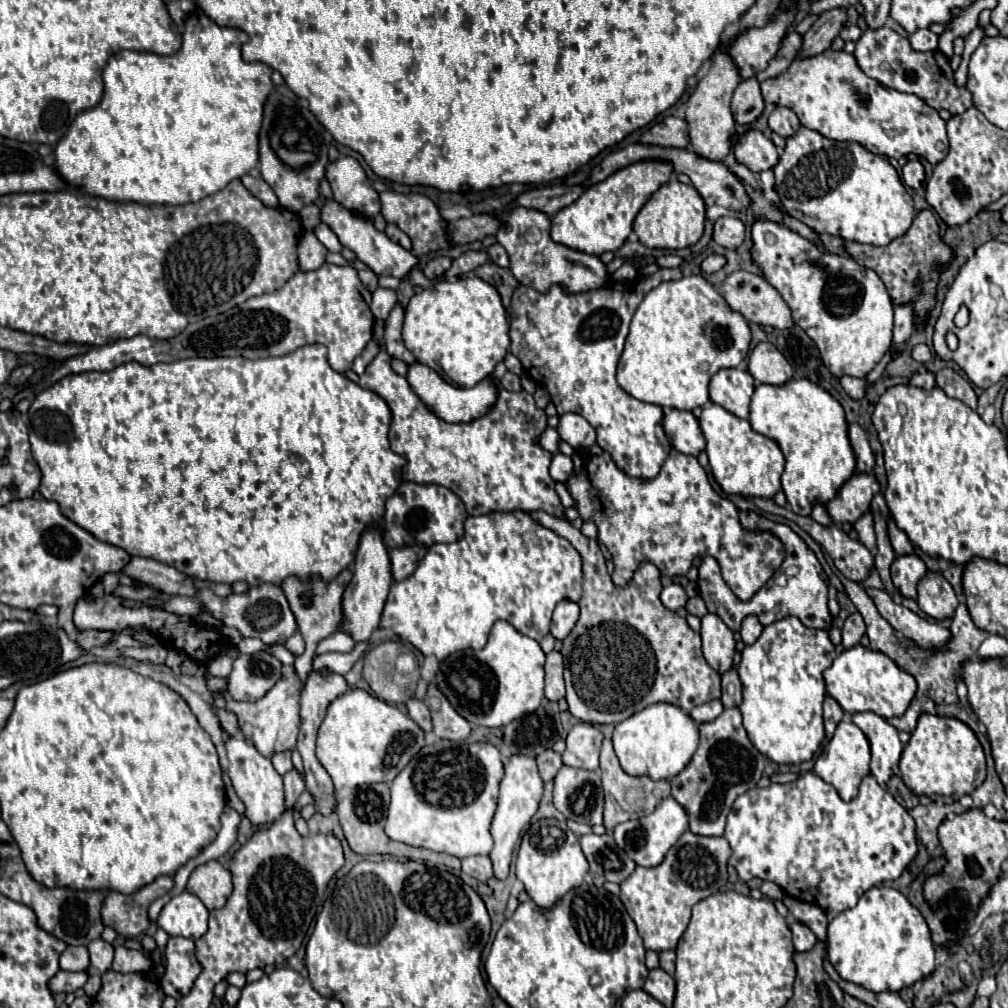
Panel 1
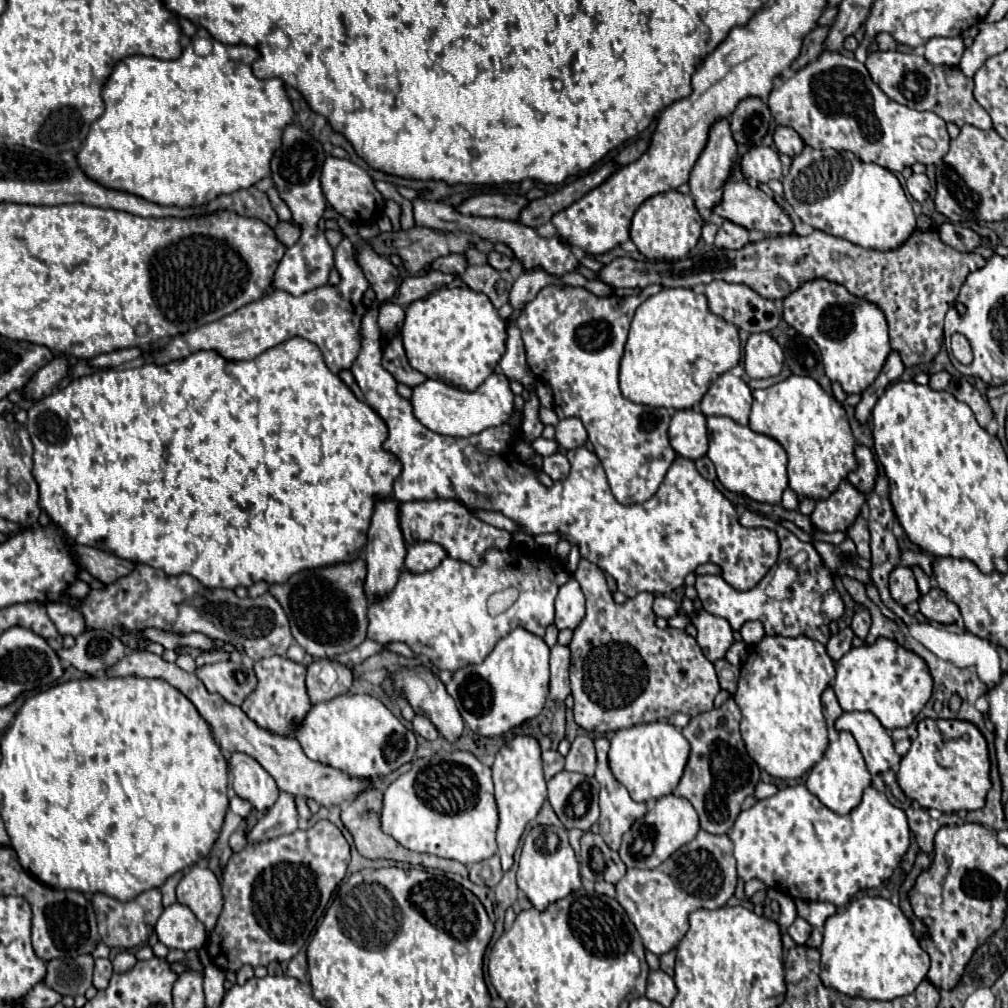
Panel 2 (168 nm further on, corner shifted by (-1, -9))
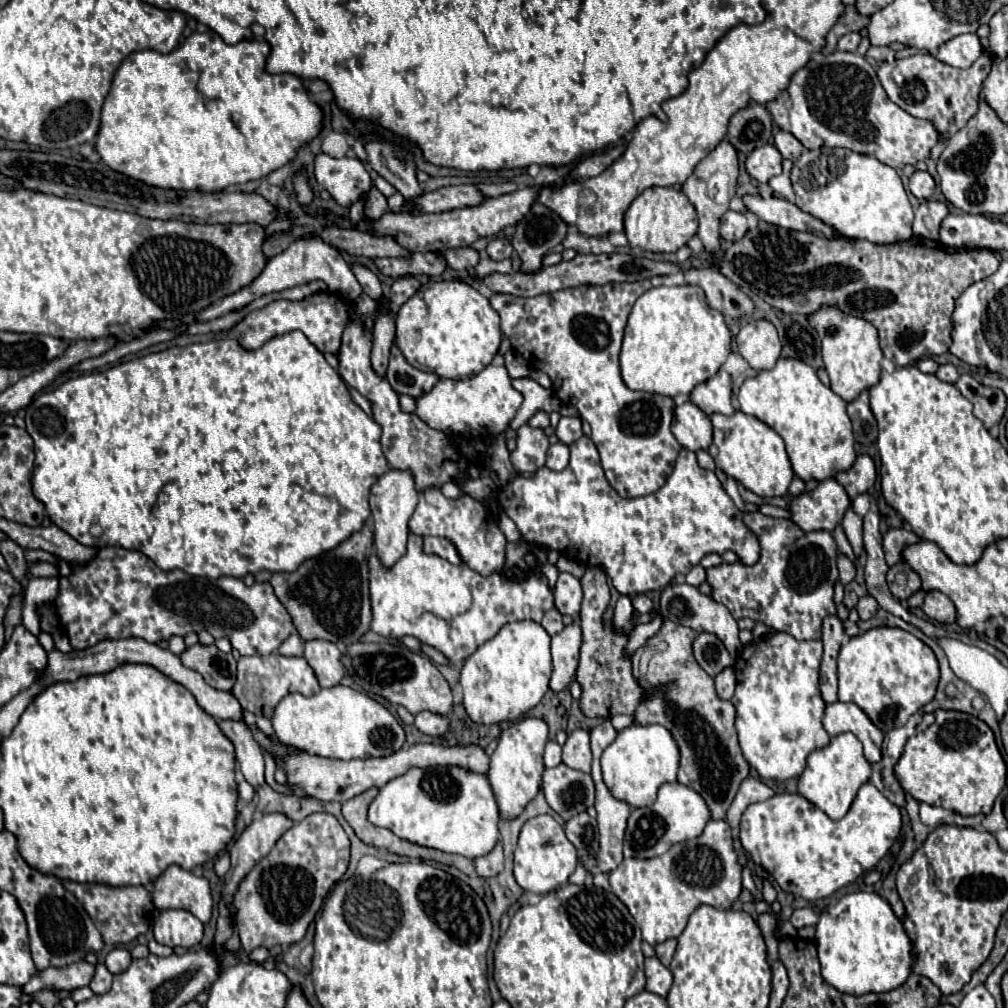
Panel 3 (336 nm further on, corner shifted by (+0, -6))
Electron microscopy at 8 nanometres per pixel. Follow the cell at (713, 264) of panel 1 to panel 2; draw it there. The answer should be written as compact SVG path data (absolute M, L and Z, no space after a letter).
M812 231L810 235L772 235L764 237L760 241L748 243L746 247L738 251L706 251L700 257L686 257L678 261L636 261L632 257L616 257L610 263L602 265L598 271L598 279L606 283L608 287L614 289L634 289L634 287L648 287L648 285L662 285L662 287L694 287L700 283L710 283L714 279L724 279L728 283L742 283L754 289L758 295L770 301L782 301L788 293L796 291L802 283L814 281L814 279L828 279L830 283L844 285L850 295L858 299L866 299L884 313L888 321L888 331L890 331L890 347L892 351L898 351L902 357L904 367L916 367L930 363L940 347L942 347L942 325L944 325L944 315L950 307L956 307L956 297L966 281L968 273L976 271L978 267L984 267L986 259L980 253L960 253L948 245L944 245L938 237L936 231L914 231L910 239L900 245L898 249L892 251L876 251L876 249L864 249L860 245L854 245L846 239L826 235L824 231Z

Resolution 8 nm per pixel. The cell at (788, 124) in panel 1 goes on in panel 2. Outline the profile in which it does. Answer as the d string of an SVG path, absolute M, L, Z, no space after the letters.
M776 127L776 131L774 131L774 143L778 147L778 153L784 153L788 157L796 157L804 149L804 141L790 127Z

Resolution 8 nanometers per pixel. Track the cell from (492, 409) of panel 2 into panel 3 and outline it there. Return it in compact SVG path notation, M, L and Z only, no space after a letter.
M487 366L473 378L467 380L439 380L429 392L417 398L415 414L445 434L465 436L465 438L493 438L501 434L509 422L515 418L521 406L521 394L511 386L511 378L503 366Z

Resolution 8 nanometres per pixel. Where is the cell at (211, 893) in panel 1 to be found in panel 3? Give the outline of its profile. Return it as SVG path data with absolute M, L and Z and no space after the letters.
M169 866L153 886L153 902L157 908L183 908L203 924L211 920L213 898L209 880L181 866Z

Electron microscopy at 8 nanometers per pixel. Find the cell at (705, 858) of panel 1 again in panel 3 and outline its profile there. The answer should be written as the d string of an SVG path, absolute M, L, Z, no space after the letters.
M709 820L699 838L673 844L663 856L657 856L653 860L625 858L609 874L609 882L611 882L613 894L629 908L637 926L641 928L645 942L649 942L651 946L657 946L669 938L679 938L687 924L689 914L697 906L709 904L717 910L727 910L727 908L731 908L731 904L737 900L737 896L741 892L741 866L739 866L735 850L733 850L731 826L725 820Z

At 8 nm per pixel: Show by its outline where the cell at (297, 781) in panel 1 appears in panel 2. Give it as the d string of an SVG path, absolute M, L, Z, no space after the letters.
M282 791L274 807L270 807L270 811L266 811L264 817L250 831L246 831L246 841L262 843L286 833L294 833L296 829L298 829L298 811L294 805L294 797Z

